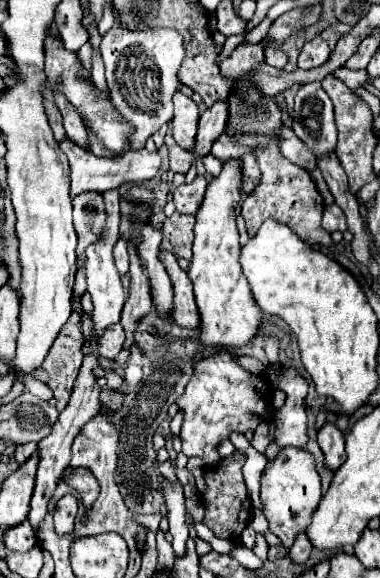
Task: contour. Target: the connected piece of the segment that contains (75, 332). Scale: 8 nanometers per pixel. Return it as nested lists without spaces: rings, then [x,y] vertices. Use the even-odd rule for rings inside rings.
[[[81,308],[71,312],[71,318],[55,338],[45,362],[43,370],[49,374],[47,386],[53,390],[57,398],[57,410],[63,410],[71,398],[73,384],[77,380],[81,362],[83,362],[83,344],[85,336],[81,332]]]

